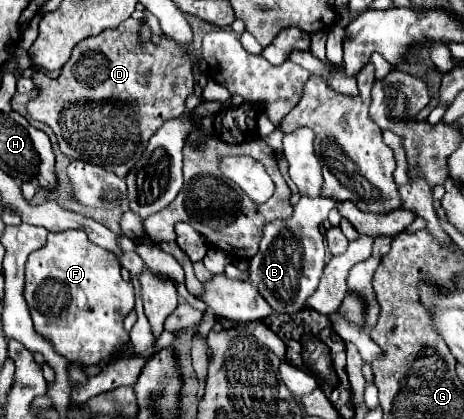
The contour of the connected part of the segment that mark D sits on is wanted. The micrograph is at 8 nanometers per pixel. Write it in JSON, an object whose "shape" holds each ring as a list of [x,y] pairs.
{"shape":[[[128,19],[118,29],[108,29],[98,37],[80,41],[62,67],[58,79],[50,79],[42,71],[32,77],[42,93],[26,107],[32,119],[52,127],[58,137],[60,151],[66,157],[108,167],[118,177],[126,177],[128,171],[138,163],[148,139],[162,127],[166,119],[178,117],[186,111],[186,97],[194,93],[192,65],[170,41],[162,41],[158,45],[152,41],[140,41],[140,29],[144,23],[146,21]]]}

